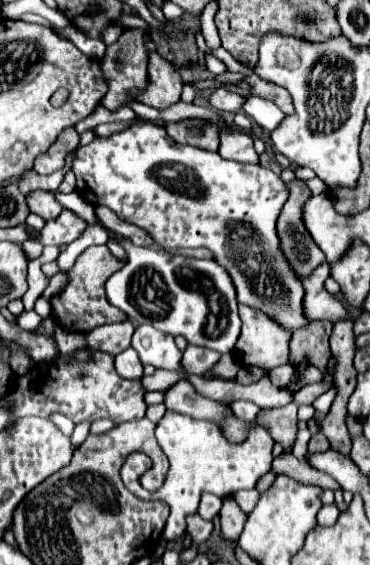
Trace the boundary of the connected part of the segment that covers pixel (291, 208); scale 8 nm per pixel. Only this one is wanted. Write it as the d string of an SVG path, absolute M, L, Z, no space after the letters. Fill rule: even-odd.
M291 181L289 185L289 201L283 205L281 217L277 221L277 233L281 237L281 249L293 271L303 279L325 261L325 255L317 245L313 245L309 233L305 233L305 225L301 225L301 205L311 197L311 191L303 181Z

